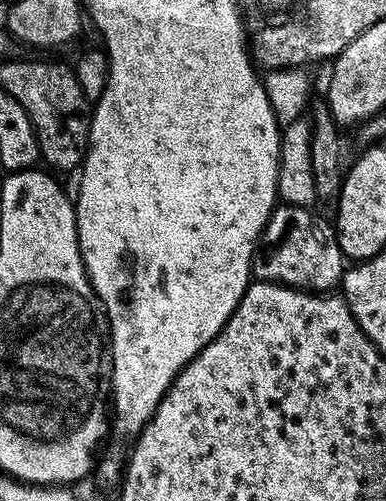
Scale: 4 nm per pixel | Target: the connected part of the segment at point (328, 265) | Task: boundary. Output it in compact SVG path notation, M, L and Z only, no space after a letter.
M284 204L274 209L253 252L251 274L254 279L310 292L333 292L340 287L347 269L347 259L337 243L334 223L313 212L308 206Z

